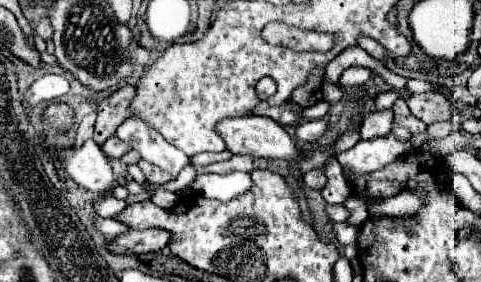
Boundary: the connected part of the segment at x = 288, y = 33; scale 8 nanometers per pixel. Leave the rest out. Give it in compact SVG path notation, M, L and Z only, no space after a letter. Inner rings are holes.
M267 24L263 28L263 38L269 44L283 44L289 48L311 48L311 44L313 44L309 32L295 30L291 26L283 26L283 24Z

